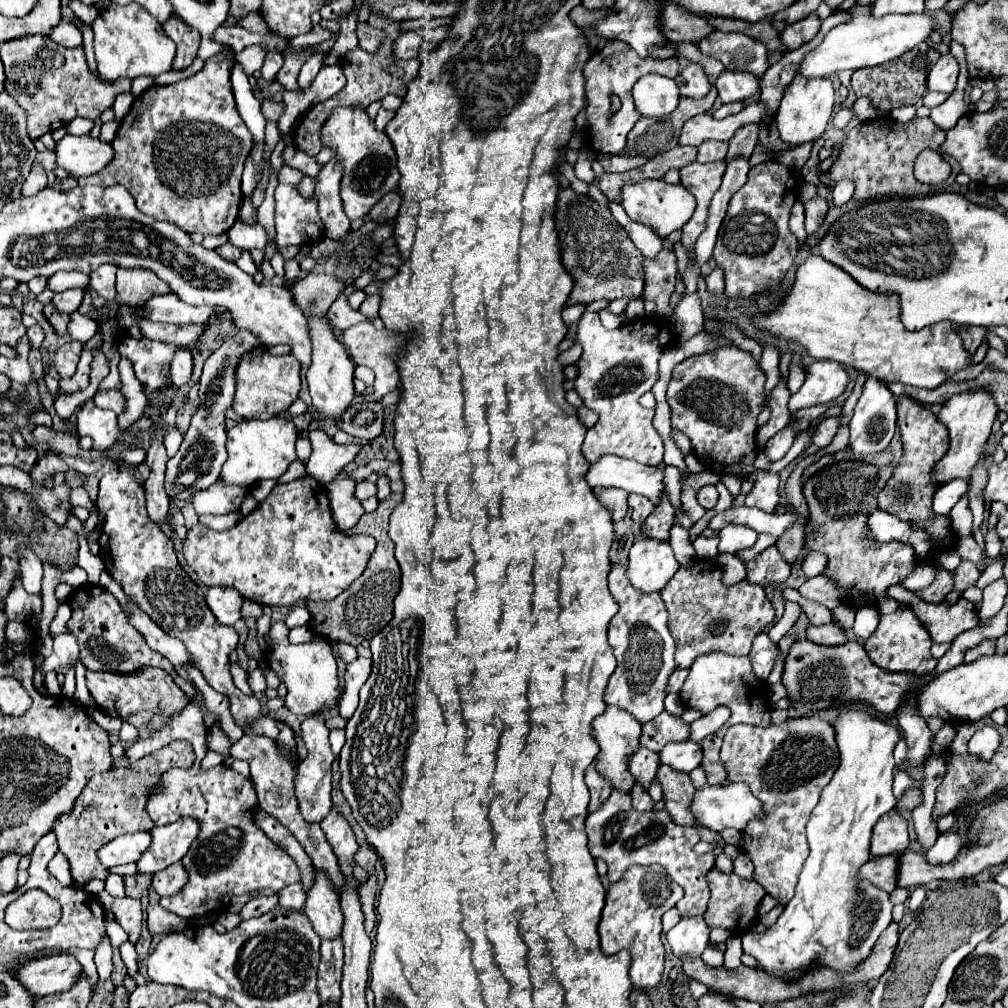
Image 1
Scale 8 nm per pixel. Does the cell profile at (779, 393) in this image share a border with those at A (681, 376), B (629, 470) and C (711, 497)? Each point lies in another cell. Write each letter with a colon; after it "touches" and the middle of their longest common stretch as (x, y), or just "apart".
A: touches (756, 438)
B: apart
C: apart

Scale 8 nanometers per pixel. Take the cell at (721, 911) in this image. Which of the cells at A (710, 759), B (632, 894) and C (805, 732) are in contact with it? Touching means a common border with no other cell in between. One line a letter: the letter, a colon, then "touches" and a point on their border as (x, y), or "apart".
A: apart
B: apart
C: touches (761, 885)

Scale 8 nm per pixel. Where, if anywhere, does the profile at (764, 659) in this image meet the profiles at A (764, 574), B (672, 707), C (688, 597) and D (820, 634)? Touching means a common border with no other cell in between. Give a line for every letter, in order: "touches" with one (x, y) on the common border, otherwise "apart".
A: apart
B: apart
C: touches (753, 641)
D: apart

